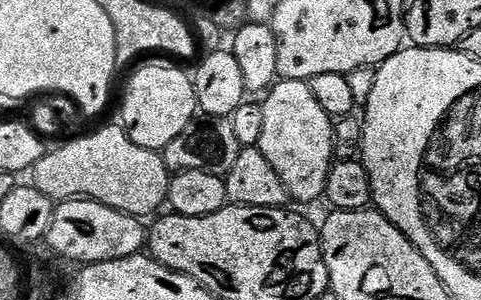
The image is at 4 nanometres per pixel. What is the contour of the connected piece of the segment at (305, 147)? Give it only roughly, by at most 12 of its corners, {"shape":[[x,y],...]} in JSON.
{"shape":[[276,80],[257,147],[288,198],[327,192],[333,119],[310,84]]}

